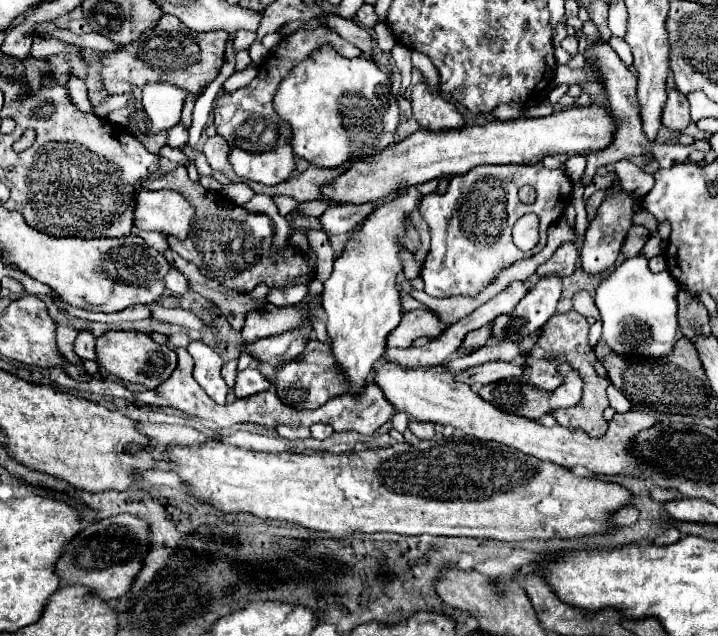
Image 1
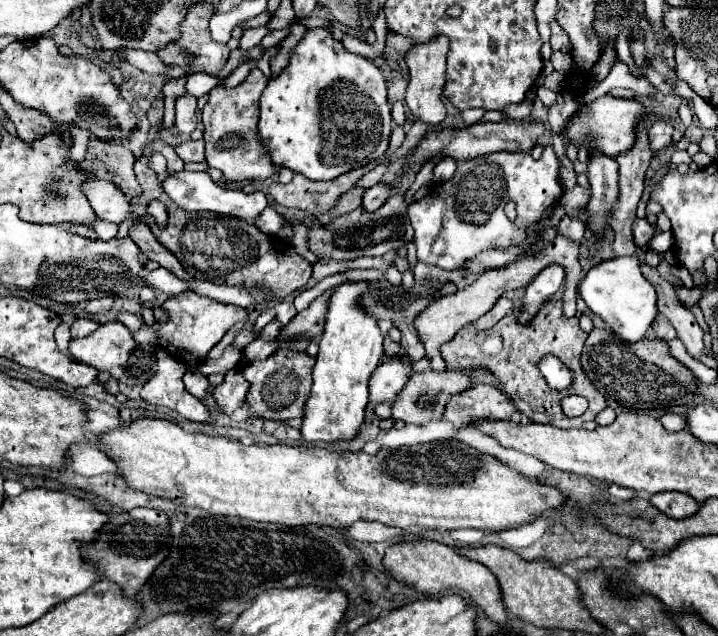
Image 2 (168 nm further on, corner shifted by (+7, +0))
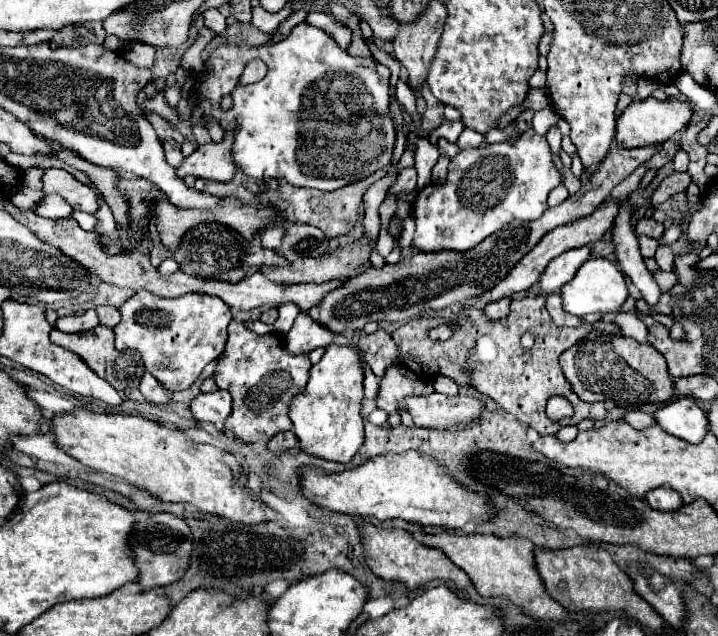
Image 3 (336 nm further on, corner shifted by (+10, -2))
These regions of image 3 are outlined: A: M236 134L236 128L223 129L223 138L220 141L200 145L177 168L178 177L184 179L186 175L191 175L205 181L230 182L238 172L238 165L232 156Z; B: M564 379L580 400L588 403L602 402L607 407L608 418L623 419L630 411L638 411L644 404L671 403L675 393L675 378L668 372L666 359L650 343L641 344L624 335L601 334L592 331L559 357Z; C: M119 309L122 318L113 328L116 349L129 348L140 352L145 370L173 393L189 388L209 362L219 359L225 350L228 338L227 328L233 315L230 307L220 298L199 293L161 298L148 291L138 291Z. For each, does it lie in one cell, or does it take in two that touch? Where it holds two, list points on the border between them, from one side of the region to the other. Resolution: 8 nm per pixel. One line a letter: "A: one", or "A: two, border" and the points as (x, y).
A: one
B: one
C: one

